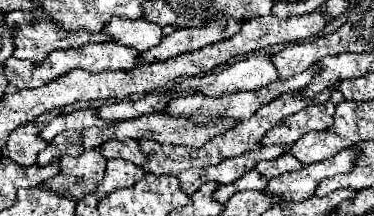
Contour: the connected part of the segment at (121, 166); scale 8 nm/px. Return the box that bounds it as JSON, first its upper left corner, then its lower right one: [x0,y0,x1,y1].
[94,160,144,200]

